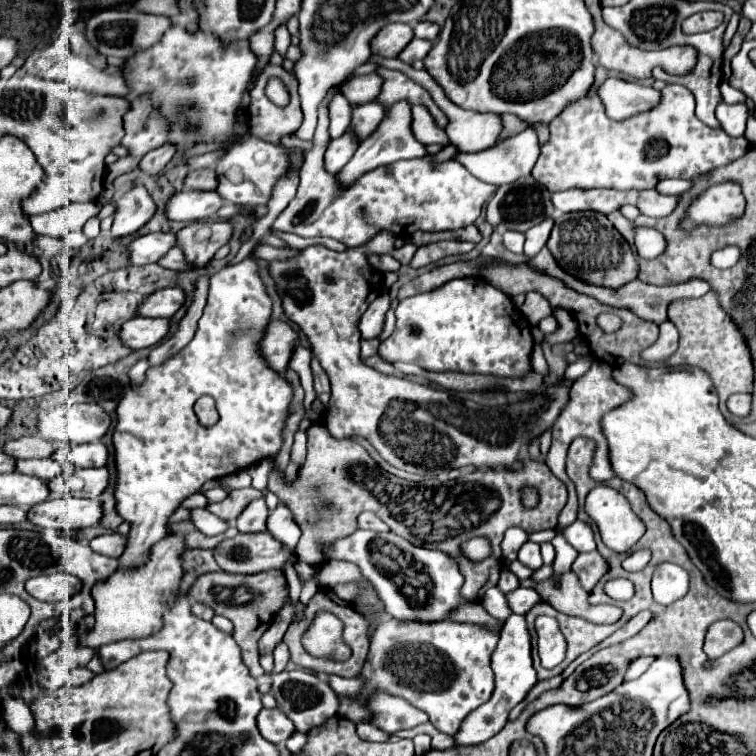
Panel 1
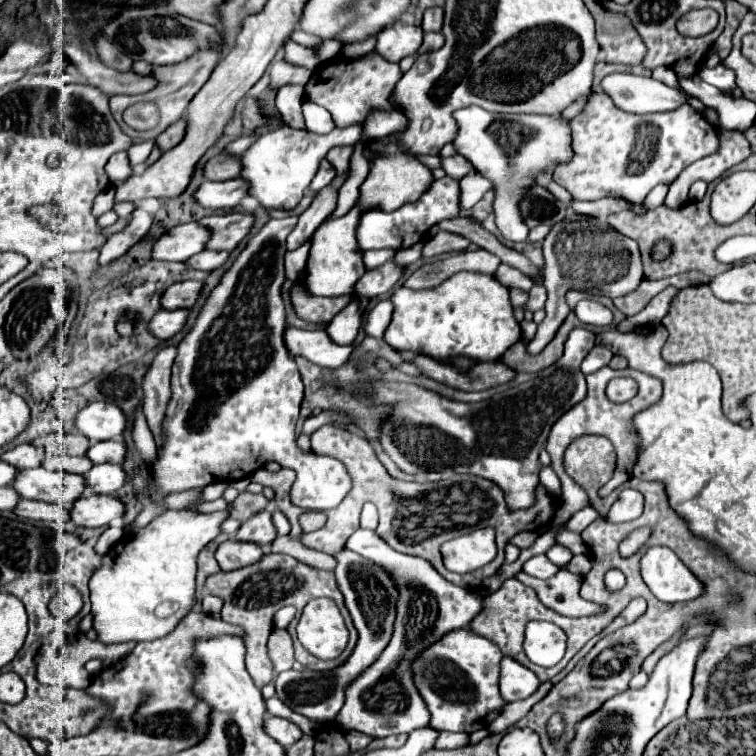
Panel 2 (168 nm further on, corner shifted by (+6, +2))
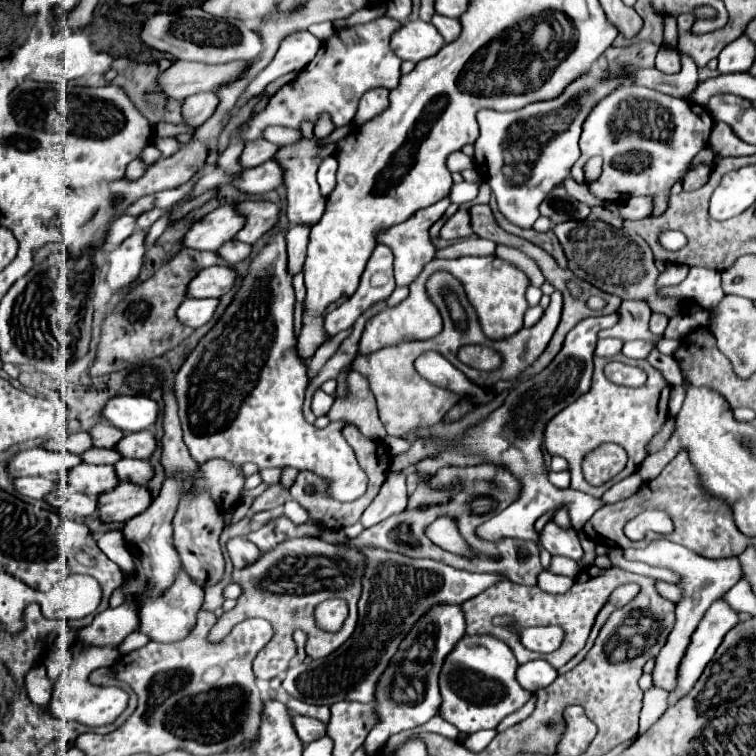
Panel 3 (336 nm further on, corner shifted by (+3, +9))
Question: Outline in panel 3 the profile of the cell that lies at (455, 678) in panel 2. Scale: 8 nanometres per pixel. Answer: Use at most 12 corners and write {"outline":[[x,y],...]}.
{"outline":[[465,635],[441,669],[441,717],[495,729],[531,699],[503,641]]}

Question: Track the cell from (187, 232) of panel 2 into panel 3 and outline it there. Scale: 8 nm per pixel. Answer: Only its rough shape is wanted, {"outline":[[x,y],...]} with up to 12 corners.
{"outline":[[227,203],[193,223],[183,243],[217,251],[243,229],[245,217]]}

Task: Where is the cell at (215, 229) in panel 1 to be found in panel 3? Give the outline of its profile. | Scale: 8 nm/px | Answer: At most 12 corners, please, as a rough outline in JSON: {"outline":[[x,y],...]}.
{"outline":[[243,201],[247,223],[235,237],[257,243],[279,219],[271,201]]}

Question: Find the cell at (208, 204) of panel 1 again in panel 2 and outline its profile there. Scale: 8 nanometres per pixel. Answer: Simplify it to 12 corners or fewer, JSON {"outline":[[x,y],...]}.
{"outline":[[242,178],[202,182],[196,204],[210,210],[232,210],[248,184]]}

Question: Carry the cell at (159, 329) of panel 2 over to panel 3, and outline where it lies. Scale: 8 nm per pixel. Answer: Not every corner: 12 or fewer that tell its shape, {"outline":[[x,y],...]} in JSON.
{"outline":[[185,299],[183,325],[197,329],[213,319],[219,299]]}

